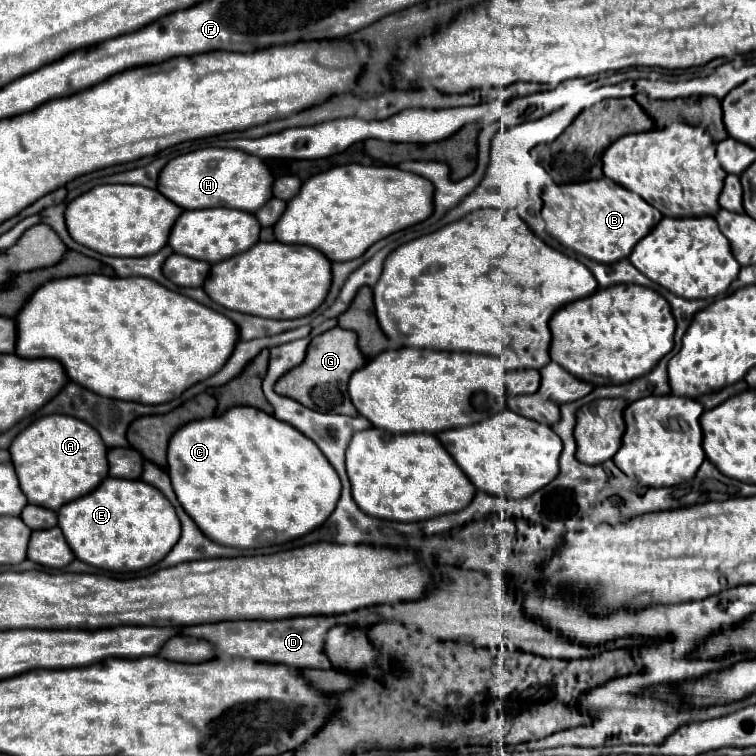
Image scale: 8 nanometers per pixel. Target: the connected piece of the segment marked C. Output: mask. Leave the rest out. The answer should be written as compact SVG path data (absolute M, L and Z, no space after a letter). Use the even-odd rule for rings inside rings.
M233 406L221 416L183 424L169 440L167 474L183 510L207 538L233 548L261 548L301 538L319 528L335 510L341 480L323 452L297 428L251 406Z

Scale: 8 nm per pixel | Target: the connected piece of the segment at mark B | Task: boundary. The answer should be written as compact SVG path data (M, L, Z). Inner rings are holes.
M601 178L601 180L589 180L589 182L581 182L581 184L549 184L543 192L543 220L547 224L547 234L553 236L561 246L587 256L595 262L601 264L613 264L619 262L623 258L629 258L633 246L645 238L663 218L661 212L657 208L653 208L651 204L647 204L639 194L619 186L617 182L609 180L609 178Z

